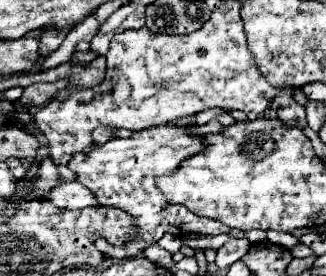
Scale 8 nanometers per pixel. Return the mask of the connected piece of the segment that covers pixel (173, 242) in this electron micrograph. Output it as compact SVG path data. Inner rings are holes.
M166 234L166 236L162 236L162 238L158 240L158 244L160 244L164 250L168 250L170 254L176 254L176 252L180 250L180 246L182 246L182 240L172 238L170 234Z

